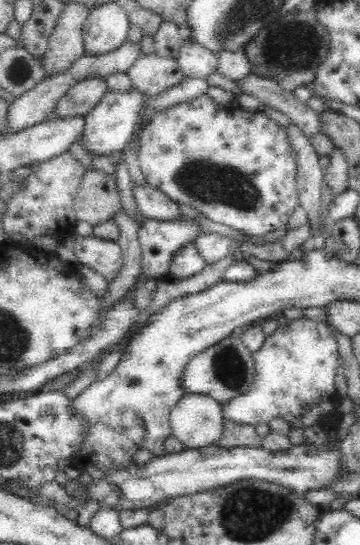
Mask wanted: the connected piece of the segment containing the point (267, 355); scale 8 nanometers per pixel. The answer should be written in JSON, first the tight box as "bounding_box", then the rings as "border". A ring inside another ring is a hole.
{"bounding_box":[222,316,341,429],"border":[[[303,316],[289,320],[287,327],[279,326],[273,335],[265,339],[263,347],[252,354],[255,364],[252,386],[243,396],[222,405],[224,418],[253,427],[258,423],[268,424],[273,418],[283,418],[291,427],[302,429],[320,425],[327,417],[339,419],[341,414],[336,407],[338,394],[335,388],[335,375],[339,369],[340,355],[334,334],[323,319],[314,321]]]}

